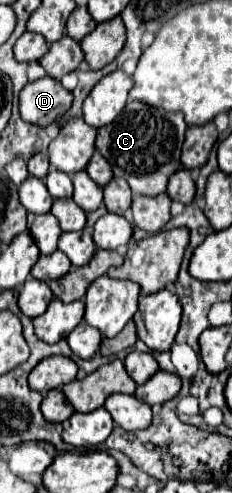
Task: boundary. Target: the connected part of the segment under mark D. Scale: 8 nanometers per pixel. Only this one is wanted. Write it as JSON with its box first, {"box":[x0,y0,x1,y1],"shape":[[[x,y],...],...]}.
{"box":[19,77,73,127],"shape":[[[51,77],[27,83],[19,95],[21,119],[39,127],[53,125],[71,109],[71,103],[73,93]]]}

